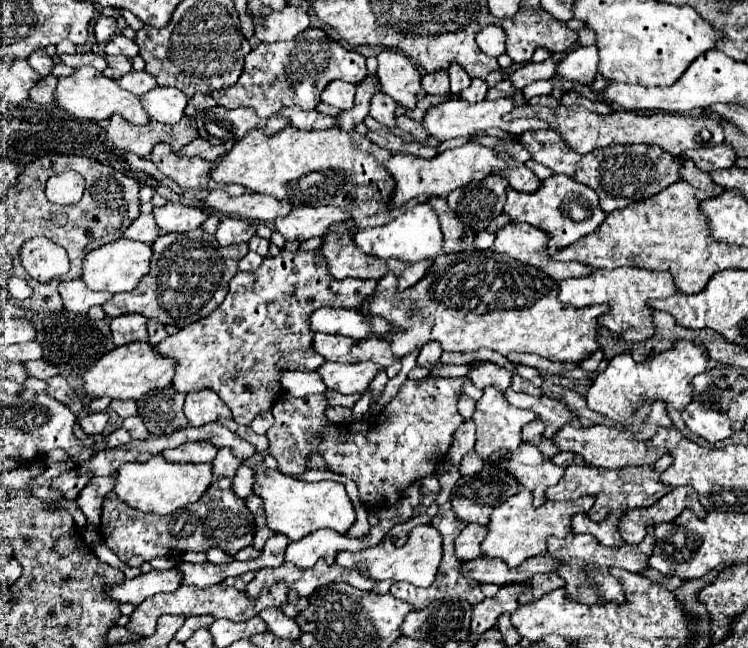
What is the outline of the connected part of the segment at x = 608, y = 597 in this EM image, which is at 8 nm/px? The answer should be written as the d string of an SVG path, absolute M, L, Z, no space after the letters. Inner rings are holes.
M648 526L648 534L646 538L634 546L634 544L624 544L624 546L608 547L598 544L592 536L588 534L568 534L566 538L548 538L548 554L554 556L560 566L556 568L556 574L566 582L564 590L566 596L570 600L576 602L625 602L626 598L622 590L621 584L610 575L610 566L618 566L618 568L626 568L630 572L642 572L646 568L646 554L652 550L654 546L654 534L652 534L652 526ZM584 580L595 580L595 583L584 584Z

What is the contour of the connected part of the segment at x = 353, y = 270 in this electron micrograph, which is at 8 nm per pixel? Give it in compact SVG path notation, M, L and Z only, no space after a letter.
M344 224L332 226L324 234L324 242L318 250L326 258L328 272L338 280L342 280L346 276L378 280L388 272L386 262L378 262L378 258L372 258L370 254L356 250L352 236Z

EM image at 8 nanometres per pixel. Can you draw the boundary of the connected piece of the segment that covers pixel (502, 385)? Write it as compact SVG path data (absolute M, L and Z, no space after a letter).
M472 362L468 378L480 390L486 386L496 386L500 390L506 390L510 386L512 374L504 368L500 368L498 364L492 364L492 362Z

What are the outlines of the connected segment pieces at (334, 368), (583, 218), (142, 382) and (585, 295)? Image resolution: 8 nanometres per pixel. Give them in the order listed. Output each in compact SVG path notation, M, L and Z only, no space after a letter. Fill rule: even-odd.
M324 362L316 372L322 376L326 388L330 390L336 390L340 394L362 394L378 370L380 366L374 366L372 362L360 364Z
M550 176L542 180L540 188L532 194L522 194L512 188L506 188L506 204L504 214L508 214L516 222L526 222L530 226L540 228L548 234L548 252L570 246L578 238L594 232L606 218L606 214L598 206L598 196L588 186L574 182L566 176Z
M132 342L126 346L118 346L104 354L98 362L94 362L84 378L84 390L90 398L118 398L118 400L140 400L144 394L156 388L170 386L174 376L174 362L170 358L162 358L152 352L152 346L148 342Z
M614 268L614 270L592 270L592 274L572 280L558 282L558 300L564 304L572 304L574 308L584 308L590 304L608 304L610 312L598 318L598 324L622 336L628 344L642 342L654 334L652 326L652 310L648 308L648 298L666 298L676 292L670 274L662 274L656 270L642 268Z

